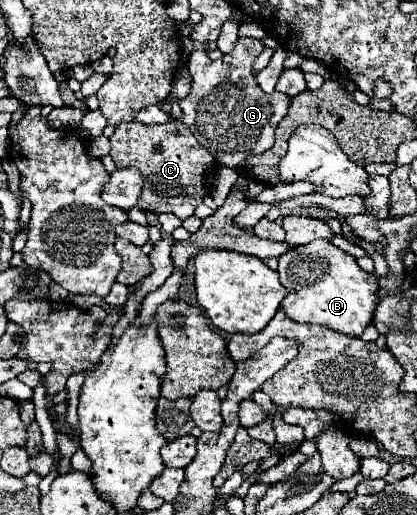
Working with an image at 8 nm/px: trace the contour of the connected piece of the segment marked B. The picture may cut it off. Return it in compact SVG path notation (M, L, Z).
M313 240L289 248L279 256L279 278L287 288L287 298L283 300L281 310L295 322L319 324L355 338L359 338L373 322L379 292L377 276L365 272L351 254L329 240Z

